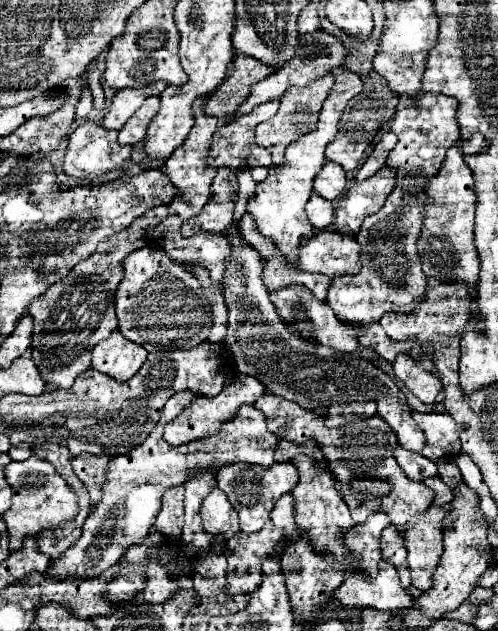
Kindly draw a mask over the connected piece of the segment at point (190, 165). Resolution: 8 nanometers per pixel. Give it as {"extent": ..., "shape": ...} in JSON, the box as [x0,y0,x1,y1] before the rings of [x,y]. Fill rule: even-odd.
{"extent":[165,100,217,196],"shape":[[[195,100],[195,104],[193,104],[195,124],[193,124],[189,136],[185,138],[185,142],[181,146],[177,146],[173,156],[169,156],[169,160],[165,162],[165,168],[167,168],[165,174],[169,176],[171,184],[183,192],[183,196],[209,196],[209,184],[215,178],[215,168],[207,168],[205,166],[205,156],[207,156],[209,140],[211,140],[213,132],[217,130],[217,118],[215,116],[207,116],[203,112],[203,106],[205,106],[205,102]]]}

